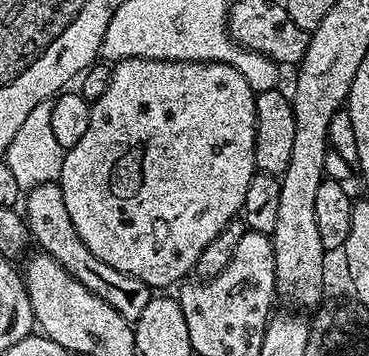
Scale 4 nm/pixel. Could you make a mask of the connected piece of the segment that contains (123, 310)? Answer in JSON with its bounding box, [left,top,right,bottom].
[24,183,152,321]

